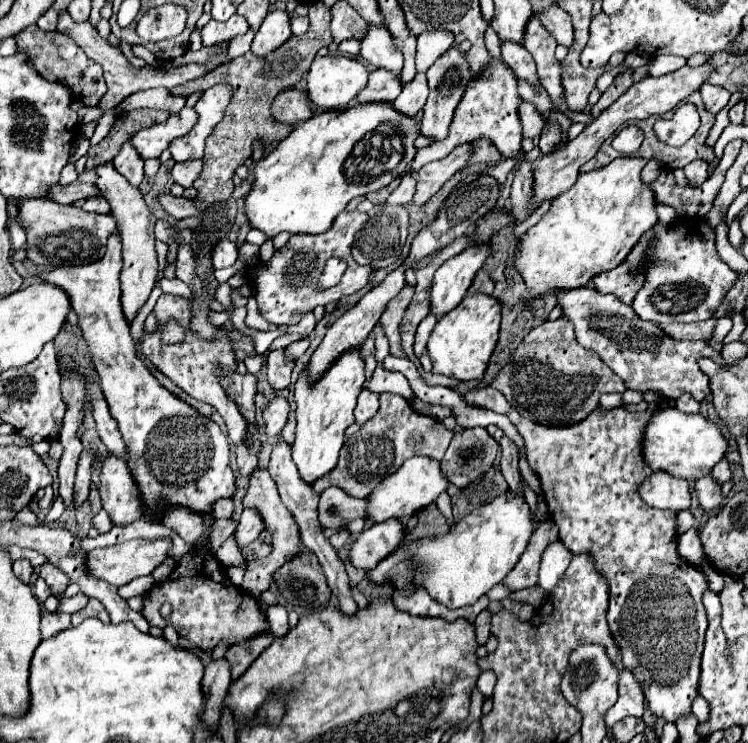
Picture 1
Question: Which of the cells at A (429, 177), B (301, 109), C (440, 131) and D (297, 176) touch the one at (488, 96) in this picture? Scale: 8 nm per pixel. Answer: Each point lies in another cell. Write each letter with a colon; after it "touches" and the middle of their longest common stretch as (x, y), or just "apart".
A: touches (445, 156)
B: apart
C: touches (454, 114)
D: touches (411, 161)

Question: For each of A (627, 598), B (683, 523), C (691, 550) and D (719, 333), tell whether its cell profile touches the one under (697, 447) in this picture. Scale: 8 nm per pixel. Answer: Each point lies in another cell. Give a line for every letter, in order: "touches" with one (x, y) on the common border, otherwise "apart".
A: touches (642, 443)
B: apart
C: apart
D: apart

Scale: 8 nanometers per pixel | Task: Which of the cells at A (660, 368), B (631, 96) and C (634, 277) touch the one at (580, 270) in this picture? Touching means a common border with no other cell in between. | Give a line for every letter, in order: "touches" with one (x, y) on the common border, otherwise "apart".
A: touches (570, 289)
B: touches (569, 188)
C: touches (626, 257)

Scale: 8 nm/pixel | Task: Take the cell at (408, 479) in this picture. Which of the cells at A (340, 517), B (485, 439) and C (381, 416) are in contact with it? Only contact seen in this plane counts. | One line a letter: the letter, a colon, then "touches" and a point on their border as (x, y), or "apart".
A: touches (366, 508)
B: touches (443, 472)
C: touches (399, 467)

